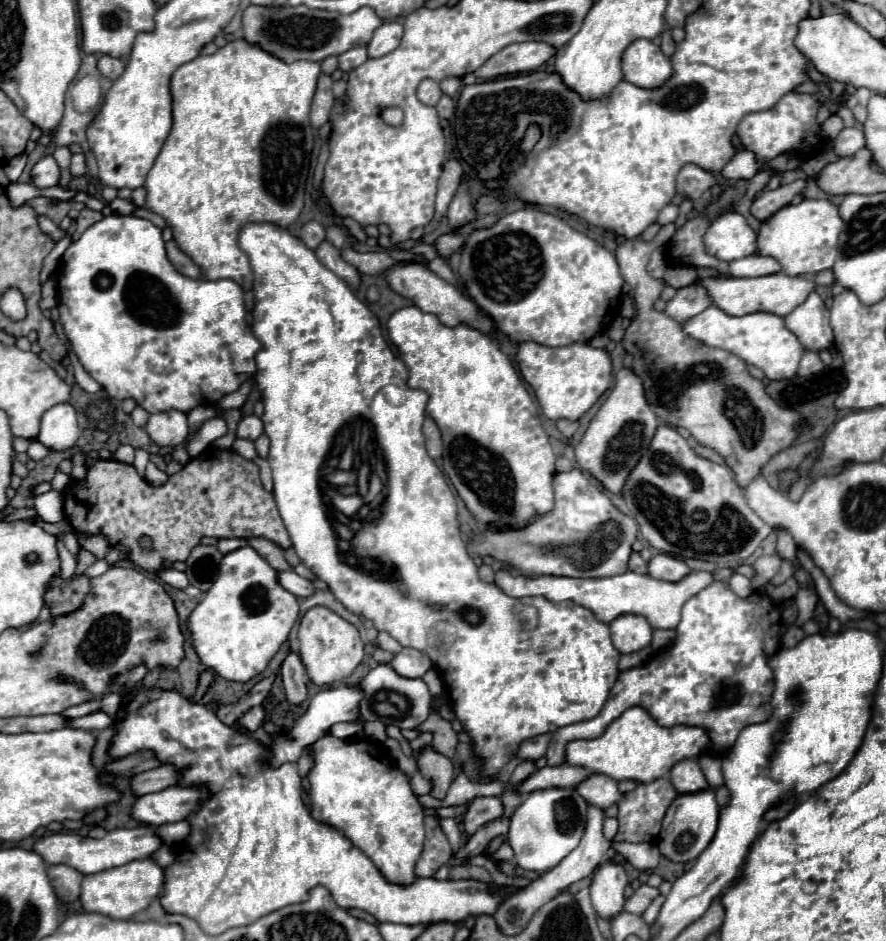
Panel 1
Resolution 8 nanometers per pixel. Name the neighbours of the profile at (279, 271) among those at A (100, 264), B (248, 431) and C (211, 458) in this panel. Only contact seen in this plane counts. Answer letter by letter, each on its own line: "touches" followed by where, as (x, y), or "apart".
A: touches (257, 351)
B: touches (263, 424)
C: touches (282, 518)

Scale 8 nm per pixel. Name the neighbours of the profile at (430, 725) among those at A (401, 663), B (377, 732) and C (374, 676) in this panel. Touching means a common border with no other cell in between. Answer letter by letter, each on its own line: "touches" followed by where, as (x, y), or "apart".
A: apart
B: apart
C: touches (425, 719)

